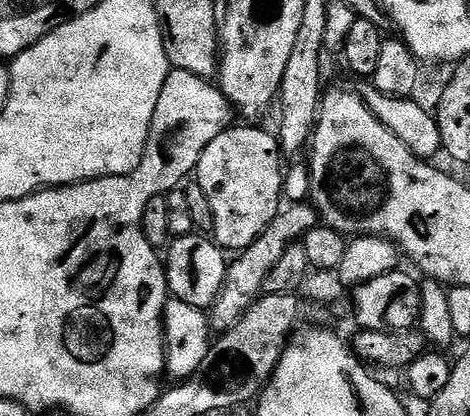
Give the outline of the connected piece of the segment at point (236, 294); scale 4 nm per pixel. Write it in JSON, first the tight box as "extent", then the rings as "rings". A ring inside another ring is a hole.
{"extent":[209,201,320,332],"rings":[[[307,201],[292,202],[275,214],[273,221],[269,221],[265,233],[261,233],[261,237],[257,237],[257,241],[253,241],[253,245],[238,252],[228,262],[225,283],[221,285],[221,293],[215,304],[209,309],[212,332],[227,331],[233,325],[237,325],[237,321],[241,321],[241,317],[245,317],[247,310],[263,294],[265,277],[269,277],[273,265],[277,265],[277,261],[281,261],[285,249],[289,249],[289,245],[300,242],[307,232],[320,226],[320,223],[319,215]]]}

